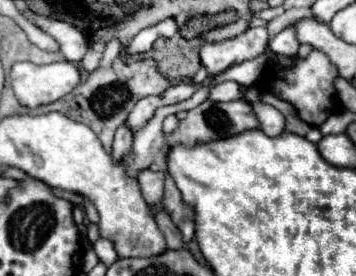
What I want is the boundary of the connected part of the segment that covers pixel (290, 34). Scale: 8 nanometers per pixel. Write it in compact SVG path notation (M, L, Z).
M287 26L283 32L279 32L273 40L271 40L271 50L273 52L281 52L283 56L293 56L299 50L299 40L297 40L297 28L295 26Z

